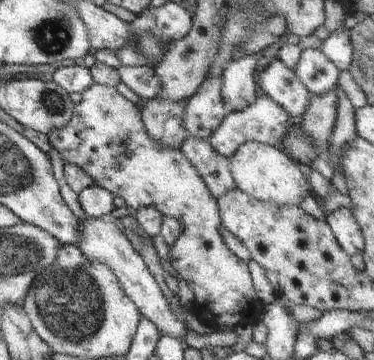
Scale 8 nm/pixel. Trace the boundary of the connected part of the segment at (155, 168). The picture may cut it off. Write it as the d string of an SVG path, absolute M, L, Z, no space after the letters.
M95 82L82 93L82 100L74 105L68 124L61 129L54 129L47 136L51 147L58 150L64 162L76 164L80 170L91 176L94 184L124 198L128 207L152 207L167 217L177 218L183 232L169 248L170 266L176 278L182 278L188 284L196 304L202 310L211 312L216 326L223 324L225 327L233 327L248 322L248 312L252 312L254 304L258 302L258 294L252 284L248 265L226 246L219 233L219 226L222 224L217 198L208 190L206 183L181 149L165 147L146 132L141 112L133 102L124 98L114 87Z

